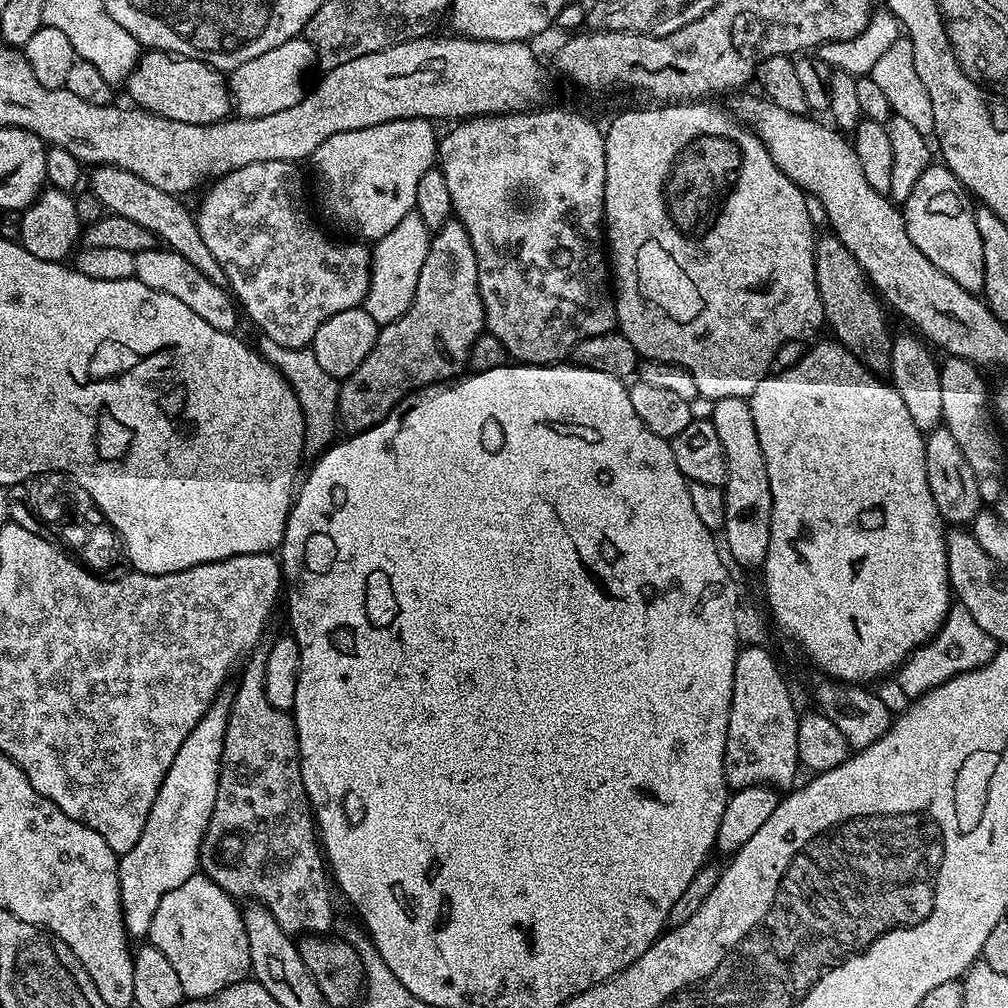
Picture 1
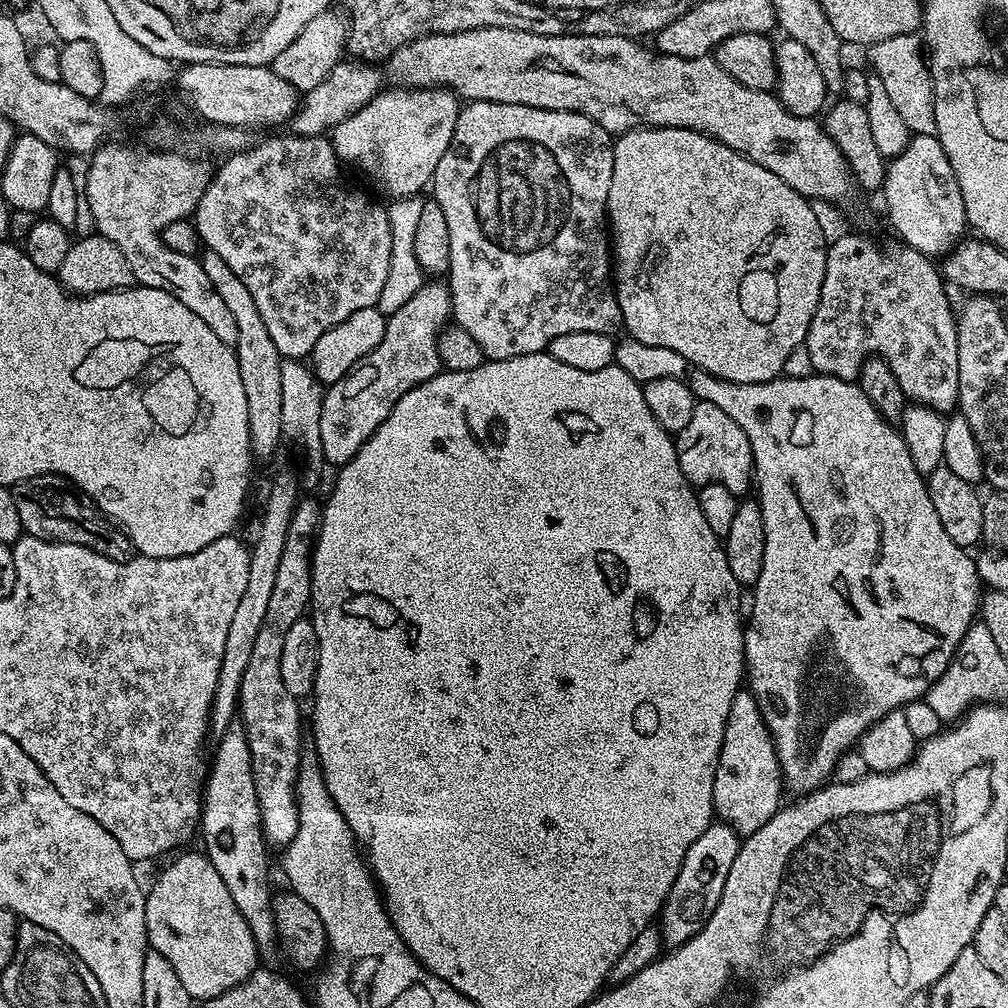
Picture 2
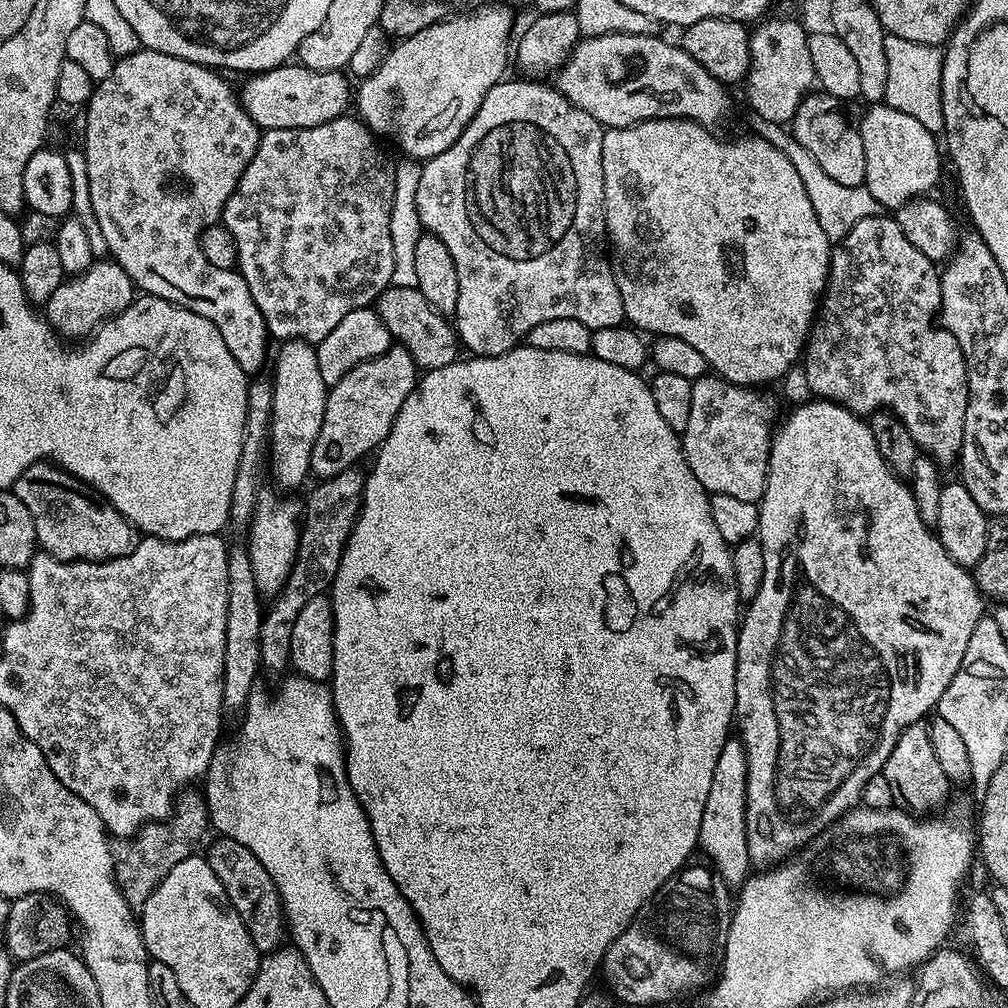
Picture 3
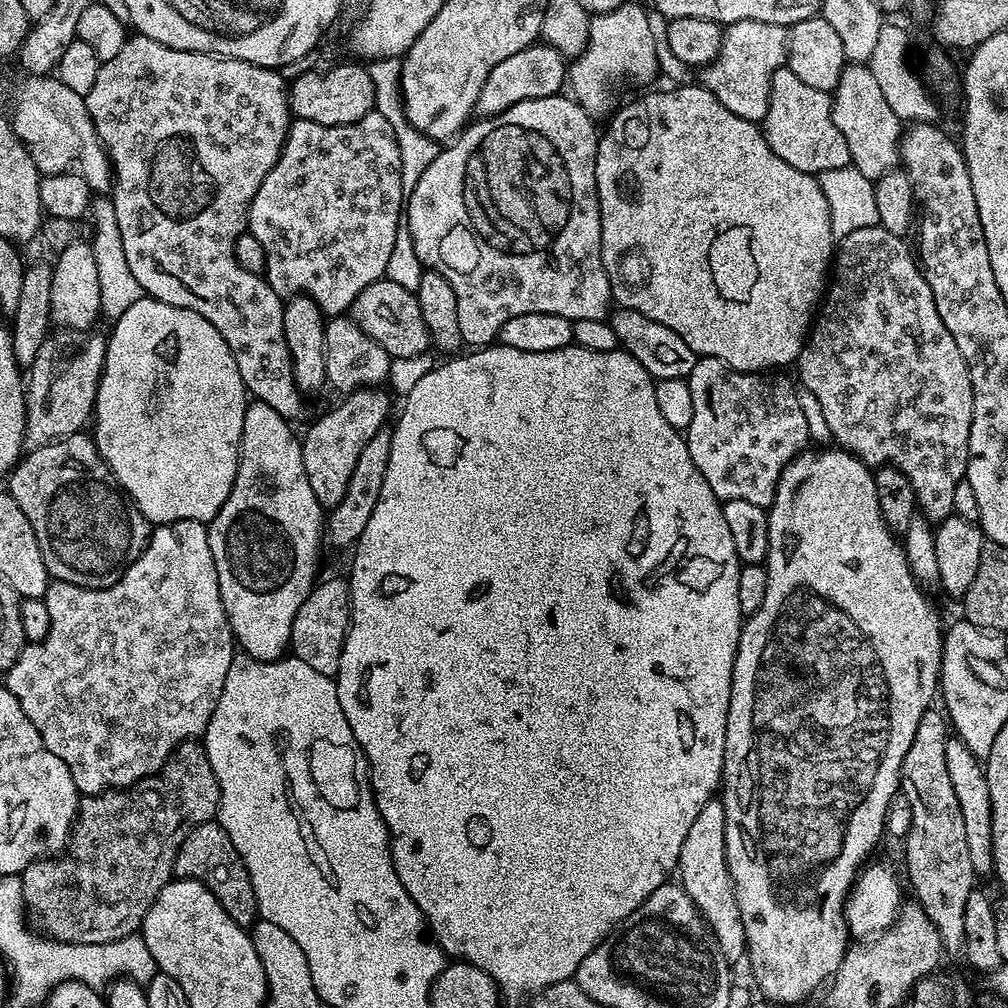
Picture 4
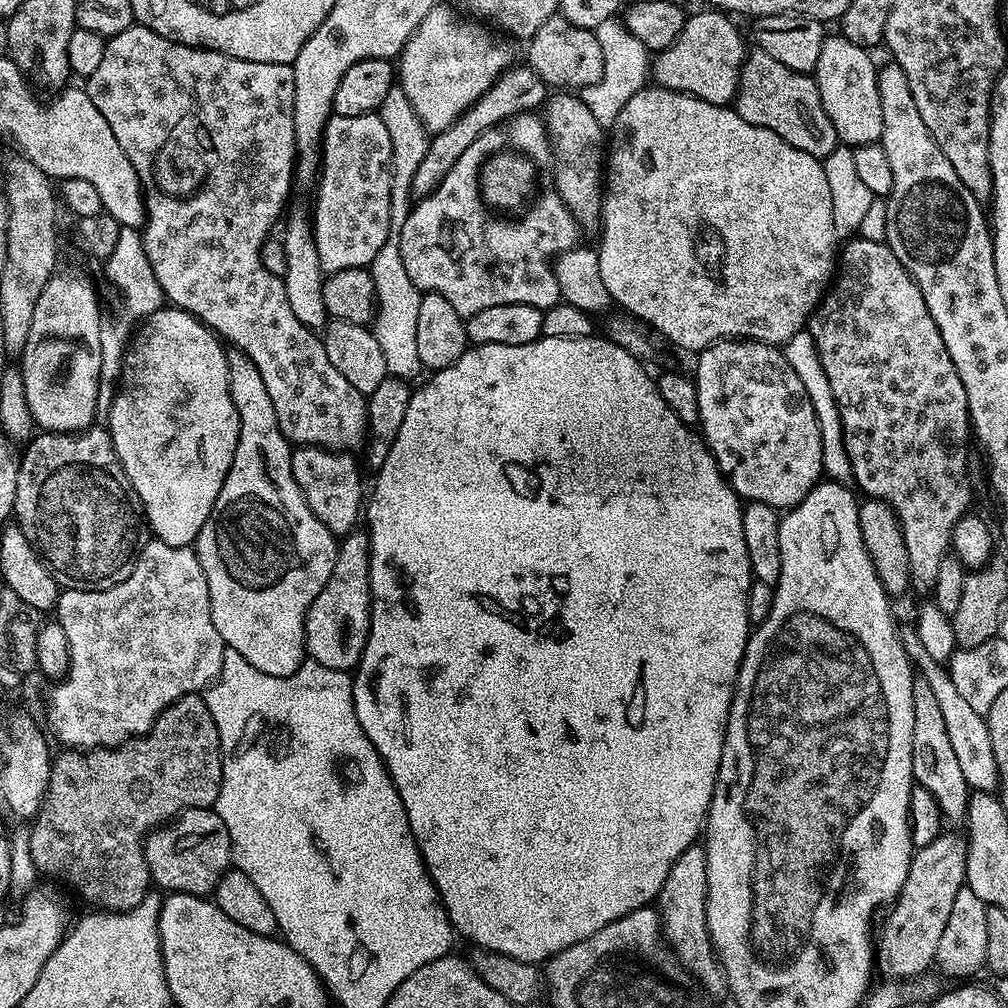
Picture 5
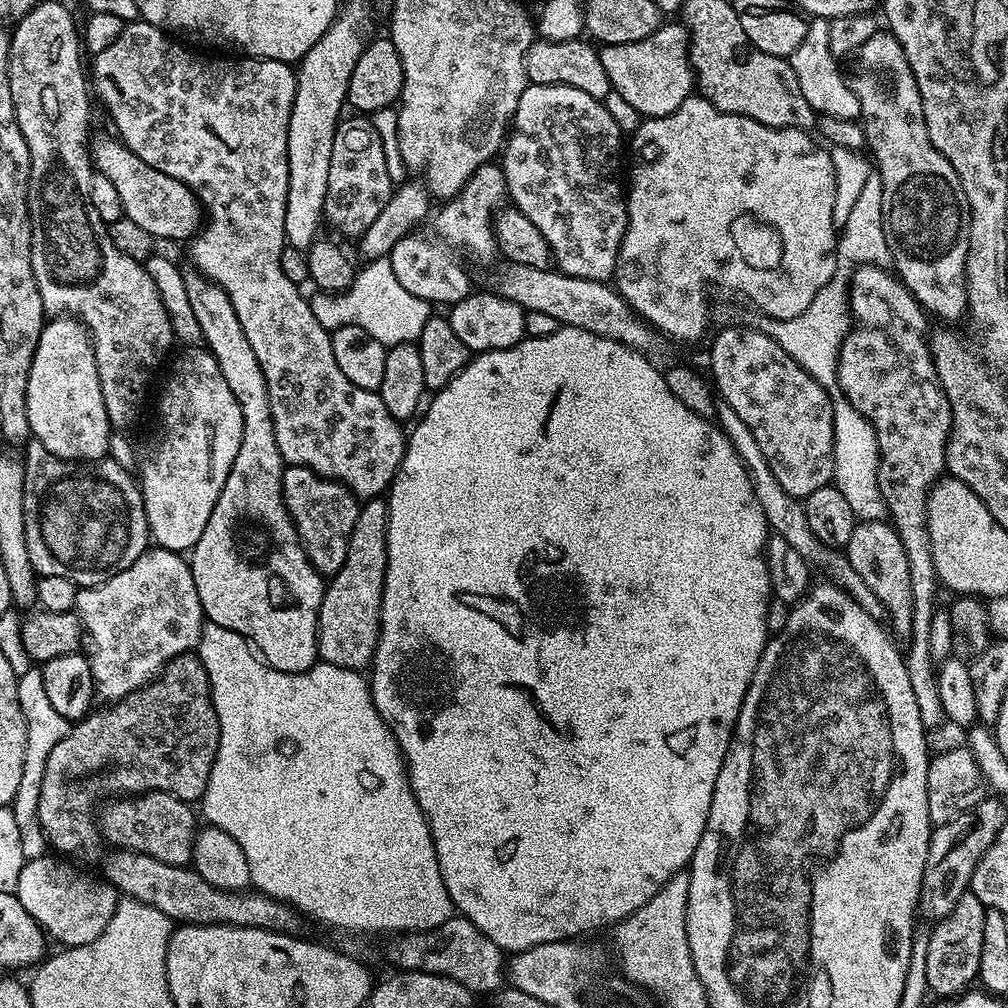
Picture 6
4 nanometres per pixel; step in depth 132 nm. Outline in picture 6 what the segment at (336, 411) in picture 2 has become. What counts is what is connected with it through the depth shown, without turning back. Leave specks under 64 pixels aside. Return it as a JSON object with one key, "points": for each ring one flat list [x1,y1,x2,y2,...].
{"points":[[289,464,282,474,284,504,300,536,310,562,321,576,331,578,346,562,346,550,354,522,358,522,360,504,350,489,336,480,327,480,306,466]]}

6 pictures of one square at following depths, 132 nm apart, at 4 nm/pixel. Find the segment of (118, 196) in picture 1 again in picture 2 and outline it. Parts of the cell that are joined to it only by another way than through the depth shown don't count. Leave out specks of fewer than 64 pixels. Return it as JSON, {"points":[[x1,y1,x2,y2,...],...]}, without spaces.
{"points":[[205,251,202,263,206,276,234,317,238,325,238,338,234,351,238,358,238,374,242,378,242,390,246,393,246,412,250,414,250,446,252,455,257,461,268,460,280,448,280,439,285,439,282,426,282,357,278,346,270,338,270,330,266,330,266,322,262,322,262,314,258,314,258,306,246,290,242,278,218,258,218,254]]}

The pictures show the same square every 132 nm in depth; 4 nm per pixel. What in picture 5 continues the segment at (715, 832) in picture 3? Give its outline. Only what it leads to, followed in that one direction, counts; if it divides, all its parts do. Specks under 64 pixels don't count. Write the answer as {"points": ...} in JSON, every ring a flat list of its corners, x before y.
{"points":[[693,846,685,850,674,862,658,897,658,915,662,925,662,936,667,947,677,960,688,969,700,991,709,1001,720,1000,729,995,728,979,712,940,708,937,706,902,708,901,708,879,706,878,706,854,703,847]]}

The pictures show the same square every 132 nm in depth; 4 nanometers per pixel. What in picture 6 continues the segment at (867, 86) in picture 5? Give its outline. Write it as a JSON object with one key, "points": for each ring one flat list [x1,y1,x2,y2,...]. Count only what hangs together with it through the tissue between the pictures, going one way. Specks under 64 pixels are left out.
{"points":[[827,19,808,20,806,38,802,38,802,46,798,46,798,50,792,52,790,63,794,74,798,74,798,86,802,86,802,98,806,98,808,105,817,114,839,120,861,119,858,94,854,94,846,79,846,72,840,69,841,61,834,54,830,54,830,30]]}

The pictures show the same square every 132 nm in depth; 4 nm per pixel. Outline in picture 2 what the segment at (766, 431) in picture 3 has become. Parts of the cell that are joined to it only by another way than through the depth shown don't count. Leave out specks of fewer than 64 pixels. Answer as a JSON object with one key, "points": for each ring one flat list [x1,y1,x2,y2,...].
{"points":[[699,401,694,406,694,415,686,430,675,437,678,466,682,466,682,474,689,484,717,484,726,486,738,498,743,497,747,488,754,484,754,469,752,467,752,447,738,422,726,414,714,402]]}

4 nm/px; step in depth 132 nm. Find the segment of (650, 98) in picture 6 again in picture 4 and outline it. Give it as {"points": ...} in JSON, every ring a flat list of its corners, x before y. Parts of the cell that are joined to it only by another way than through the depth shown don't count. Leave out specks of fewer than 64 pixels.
{"points":[[743,20,724,28,722,46,711,62,699,69,699,83,710,90,738,118,763,121,770,102,774,74,785,67,788,58,788,28,774,22]]}

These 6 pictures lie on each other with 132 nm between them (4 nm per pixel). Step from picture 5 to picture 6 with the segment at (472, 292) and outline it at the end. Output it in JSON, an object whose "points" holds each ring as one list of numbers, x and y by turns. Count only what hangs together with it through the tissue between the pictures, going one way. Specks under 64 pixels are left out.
{"points":[[496,162,483,164,464,183,459,196,443,201,441,208,444,209,437,214,436,221,432,224,436,231,436,240,431,240,428,236,409,234,394,245,390,259,394,266,394,275,405,290,410,290,410,294,433,305,445,306,457,304,459,300,470,295,474,285,460,261,459,254,456,253,456,248,460,252,473,252,480,260,488,260,492,255,497,255,494,217,505,203,504,187,506,181,503,167]]}

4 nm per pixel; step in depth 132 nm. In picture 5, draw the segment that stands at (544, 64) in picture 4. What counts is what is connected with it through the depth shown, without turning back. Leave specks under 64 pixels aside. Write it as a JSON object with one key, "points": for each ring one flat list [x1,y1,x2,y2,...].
{"points":[[516,66,508,69,476,104,472,104,446,130,435,133,431,137,426,157,422,158,422,162,415,170,414,178,411,179,411,186,408,189,409,195,413,195,412,198,415,201,432,195,432,192,440,185,446,174,453,169,454,163,458,162,458,158,471,143,492,127,497,127,516,115,523,115,539,109,547,99,548,93,546,94,546,91,548,91,548,86,532,68]]}

